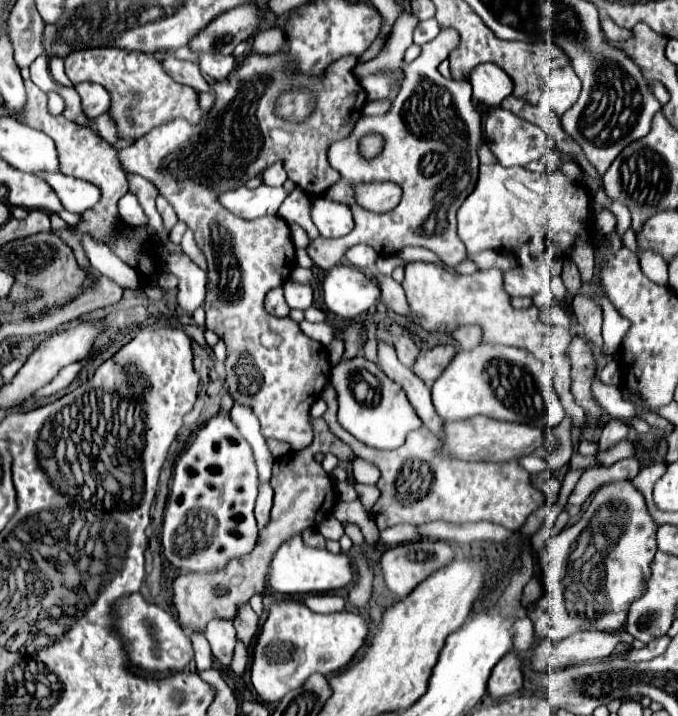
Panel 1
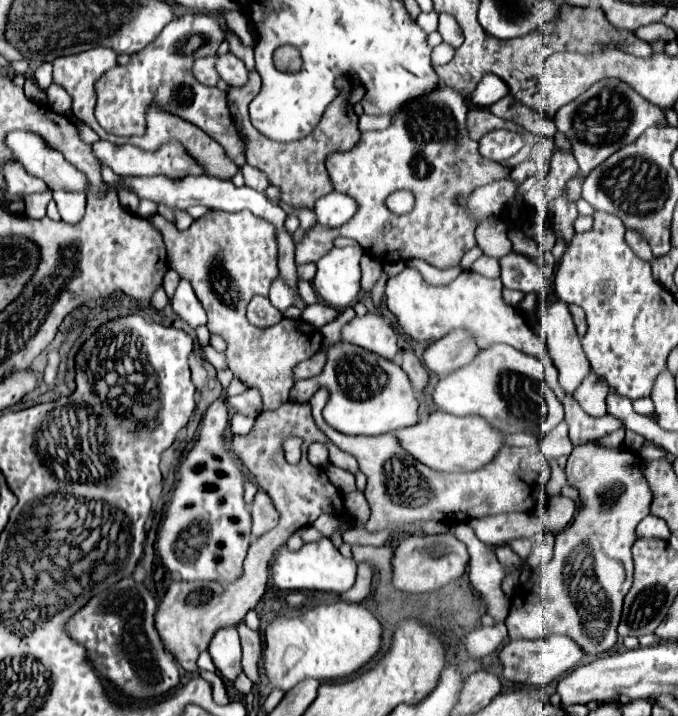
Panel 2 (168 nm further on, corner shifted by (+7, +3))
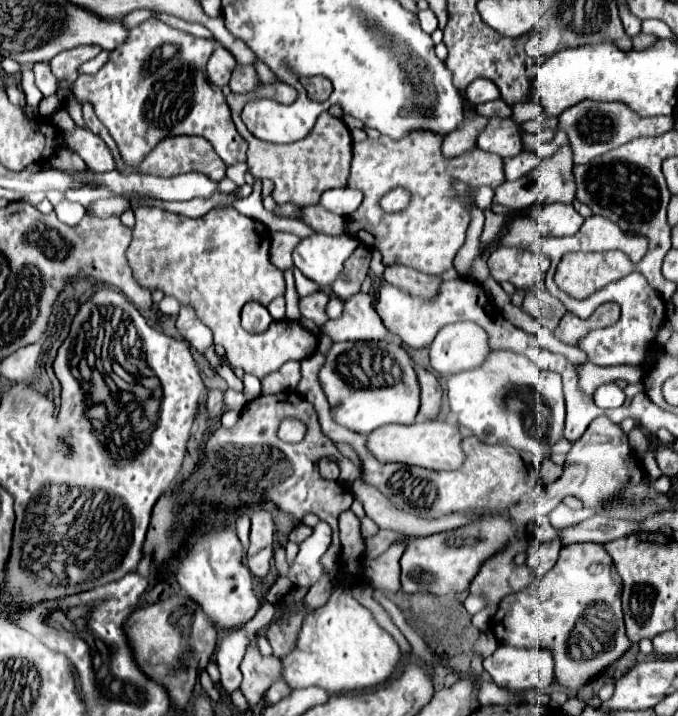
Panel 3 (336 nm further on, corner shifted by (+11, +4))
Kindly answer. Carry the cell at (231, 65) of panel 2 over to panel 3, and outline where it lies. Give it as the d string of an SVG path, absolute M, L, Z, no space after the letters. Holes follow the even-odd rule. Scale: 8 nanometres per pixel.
M236 65L236 71L232 71L232 79L230 79L230 89L232 93L250 93L256 85L258 85L258 77L252 65Z

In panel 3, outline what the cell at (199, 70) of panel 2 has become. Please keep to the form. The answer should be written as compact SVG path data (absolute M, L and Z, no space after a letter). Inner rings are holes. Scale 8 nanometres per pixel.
M220 43L216 45L210 61L208 61L208 67L206 67L206 73L208 73L208 81L222 87L222 85L228 85L230 81L230 75L232 75L232 69L236 65L236 59L232 57L230 51L226 51Z

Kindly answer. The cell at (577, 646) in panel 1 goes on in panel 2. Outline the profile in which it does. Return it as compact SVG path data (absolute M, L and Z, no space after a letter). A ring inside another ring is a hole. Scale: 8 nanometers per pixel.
M550 636L550 638L544 638L544 640L516 640L516 642L508 642L502 648L498 658L500 658L502 674L506 674L508 680L514 680L516 672L524 672L532 684L548 686L550 682L560 680L570 670L574 670L574 666L580 664L582 654L584 652L580 652L580 648L576 648L576 644L572 644L572 640L568 640L566 636Z

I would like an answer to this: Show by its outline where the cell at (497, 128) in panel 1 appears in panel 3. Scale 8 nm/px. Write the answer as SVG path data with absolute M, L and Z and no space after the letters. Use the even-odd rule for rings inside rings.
M488 119L486 129L478 137L478 147L486 153L496 153L500 157L514 157L522 151L520 127L512 119Z

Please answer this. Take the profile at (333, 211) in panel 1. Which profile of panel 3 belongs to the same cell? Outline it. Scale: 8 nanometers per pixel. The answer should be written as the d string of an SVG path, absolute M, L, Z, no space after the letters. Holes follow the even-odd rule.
M342 187L342 189L328 189L322 197L320 197L320 205L340 217L348 217L350 213L354 213L360 203L362 203L364 195L356 189L350 187Z

